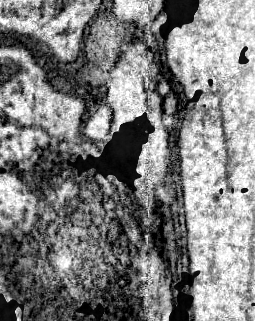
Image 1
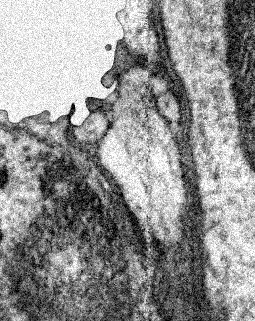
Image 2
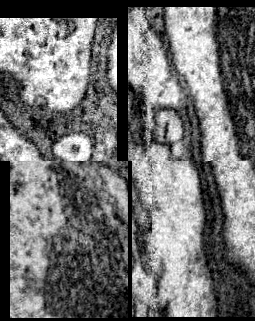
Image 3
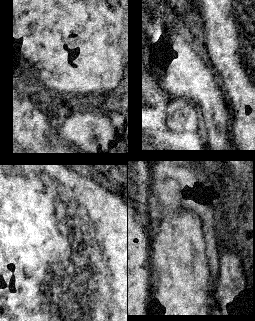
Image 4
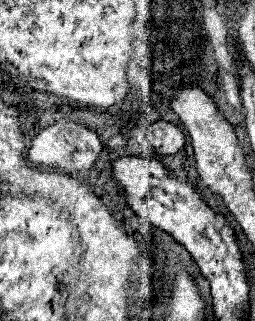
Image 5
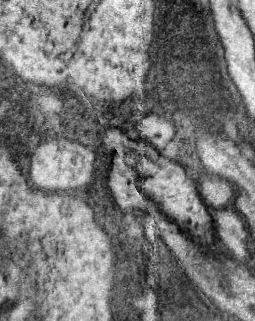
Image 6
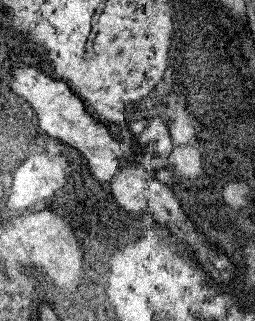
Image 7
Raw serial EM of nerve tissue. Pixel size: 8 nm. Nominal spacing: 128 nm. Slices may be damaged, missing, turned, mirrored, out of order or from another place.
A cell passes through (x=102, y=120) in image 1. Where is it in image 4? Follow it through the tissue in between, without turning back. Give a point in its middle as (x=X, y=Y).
(x=94, y=133)

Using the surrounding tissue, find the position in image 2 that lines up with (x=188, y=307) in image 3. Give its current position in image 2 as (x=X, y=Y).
(x=184, y=311)

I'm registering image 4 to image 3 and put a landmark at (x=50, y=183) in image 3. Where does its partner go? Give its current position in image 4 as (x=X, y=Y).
(x=40, y=190)

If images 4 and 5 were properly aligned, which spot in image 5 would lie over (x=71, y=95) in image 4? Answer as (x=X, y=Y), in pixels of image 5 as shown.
(x=58, y=103)

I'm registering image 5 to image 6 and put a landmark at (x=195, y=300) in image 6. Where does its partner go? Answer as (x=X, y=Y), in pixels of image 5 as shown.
(x=189, y=290)

